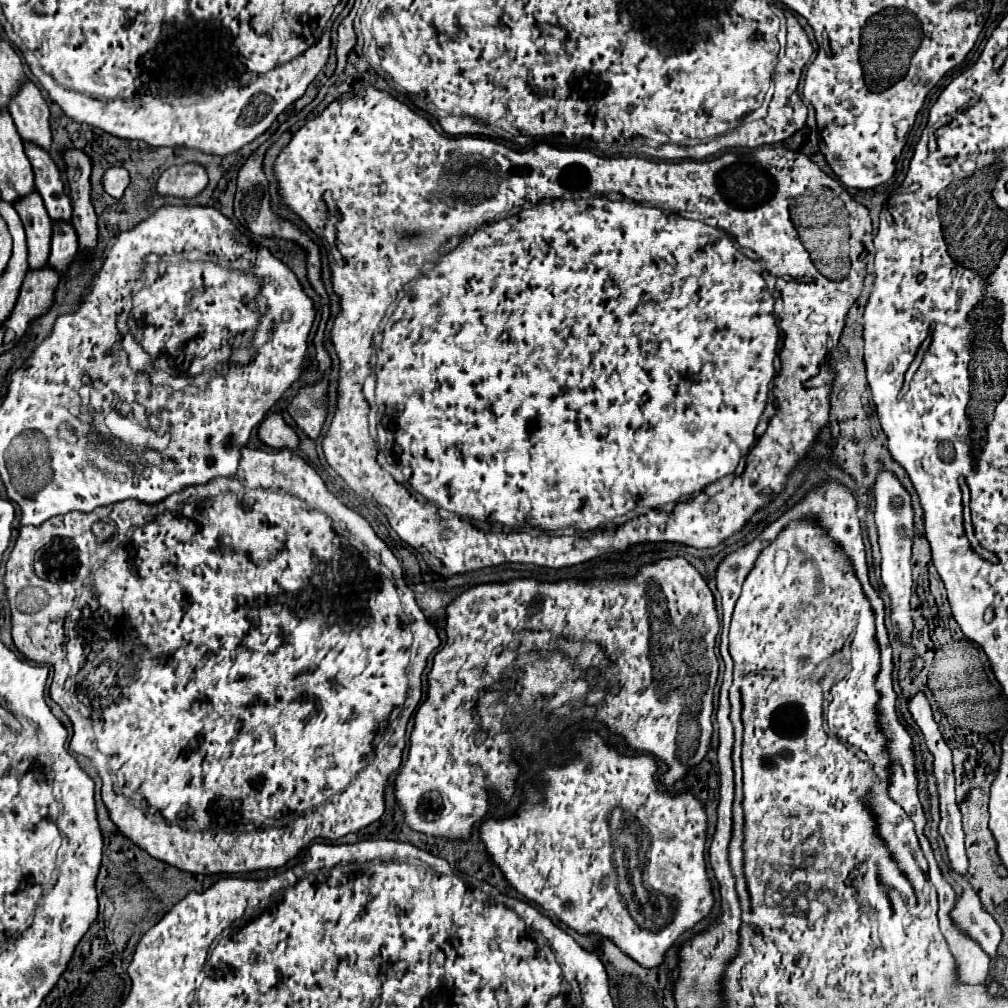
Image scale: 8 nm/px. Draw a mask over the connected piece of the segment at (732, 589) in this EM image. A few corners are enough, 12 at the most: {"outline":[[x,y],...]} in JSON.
{"outline":[[761,535],[727,555],[715,573],[723,599],[721,657],[729,681],[727,629],[743,579],[769,541]]}

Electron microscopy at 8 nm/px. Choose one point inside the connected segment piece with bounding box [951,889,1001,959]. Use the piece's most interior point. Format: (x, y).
(969, 915)

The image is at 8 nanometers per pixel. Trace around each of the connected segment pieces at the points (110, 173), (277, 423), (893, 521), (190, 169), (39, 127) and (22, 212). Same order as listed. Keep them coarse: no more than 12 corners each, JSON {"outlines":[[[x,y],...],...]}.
{"outlines":[[[109,167],[103,175],[103,189],[121,199],[129,185],[123,167]],[[279,413],[259,427],[263,443],[275,449],[297,449],[299,435]],[[887,469],[875,479],[881,581],[911,637],[913,505]],[[201,163],[173,165],[157,181],[159,195],[195,197],[207,185]],[[23,79],[9,113],[23,141],[49,149],[49,107]],[[37,191],[13,203],[29,247],[29,267],[45,265],[51,219]]]}

